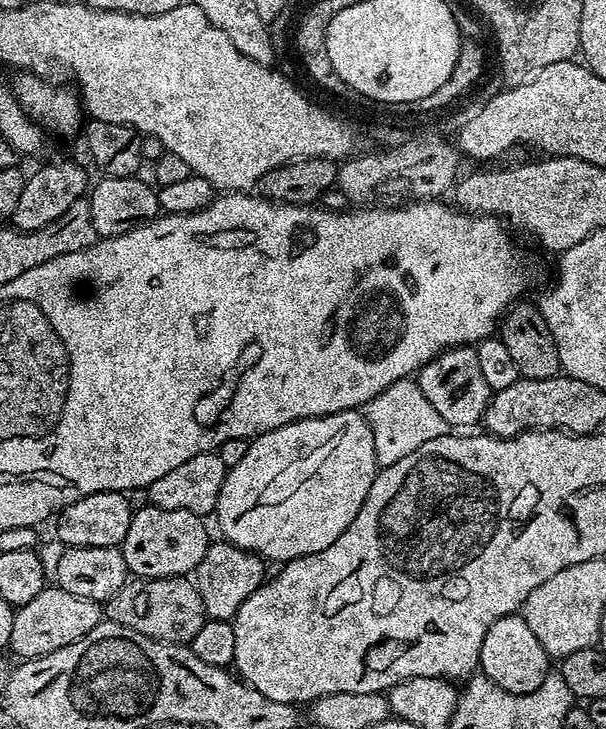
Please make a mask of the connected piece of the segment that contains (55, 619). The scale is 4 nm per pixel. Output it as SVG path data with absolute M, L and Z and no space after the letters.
M45 586L36 597L30 598L30 602L16 608L8 648L16 651L17 657L33 660L54 650L62 650L62 646L70 646L70 642L78 642L78 638L90 634L90 630L101 623L102 608L97 601L80 598L78 594L70 594L58 586Z

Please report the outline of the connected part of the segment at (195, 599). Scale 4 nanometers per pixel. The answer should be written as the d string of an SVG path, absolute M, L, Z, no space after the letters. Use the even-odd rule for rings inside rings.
M182 576L129 579L117 596L112 597L106 612L117 624L130 626L130 630L138 630L138 634L163 640L165 644L185 646L191 645L194 634L198 634L205 620L209 619L200 589L191 579Z

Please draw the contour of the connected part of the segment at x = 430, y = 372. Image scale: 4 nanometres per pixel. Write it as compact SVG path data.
M470 346L445 348L425 361L418 369L418 385L430 406L446 418L449 426L456 430L468 430L471 424L479 425L488 404L490 390L486 386L486 378L478 370L476 352Z

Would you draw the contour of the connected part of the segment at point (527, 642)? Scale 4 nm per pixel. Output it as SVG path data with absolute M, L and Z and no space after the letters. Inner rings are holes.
M513 614L498 618L488 627L482 638L478 661L479 671L487 680L492 680L499 688L510 694L530 694L530 690L538 690L538 686L542 686L542 682L550 675L548 663L550 663L548 651L541 646L538 638L534 638L530 626L526 626L523 615Z

